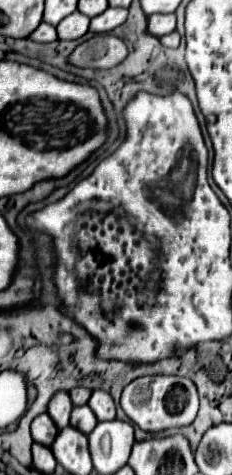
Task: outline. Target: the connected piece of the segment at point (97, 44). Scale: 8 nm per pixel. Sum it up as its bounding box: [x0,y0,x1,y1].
[71,34,127,68]

